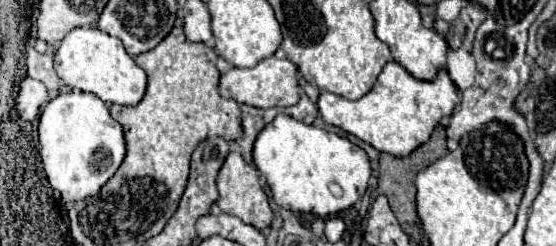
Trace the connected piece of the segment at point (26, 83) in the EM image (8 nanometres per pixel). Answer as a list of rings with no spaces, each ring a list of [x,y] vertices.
[[[25,77],[19,85],[19,93],[17,93],[17,113],[21,115],[21,119],[25,121],[33,121],[41,107],[47,103],[47,87],[31,77]]]

